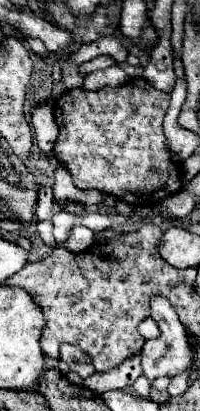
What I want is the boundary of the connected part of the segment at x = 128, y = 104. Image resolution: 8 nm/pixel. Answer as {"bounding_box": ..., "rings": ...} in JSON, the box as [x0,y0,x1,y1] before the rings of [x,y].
{"bounding_box":[55,79,181,207],"rings":[[[129,79],[121,87],[97,91],[83,87],[63,91],[55,101],[59,125],[55,157],[71,173],[77,189],[99,189],[135,207],[153,207],[181,187],[181,169],[171,161],[161,127],[167,107],[169,95],[153,89],[145,79]]]}

